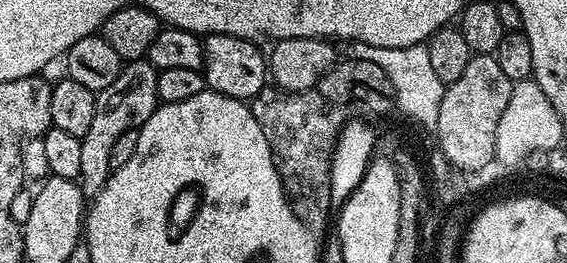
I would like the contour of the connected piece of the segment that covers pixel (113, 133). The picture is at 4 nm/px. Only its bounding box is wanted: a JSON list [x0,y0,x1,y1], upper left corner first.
[79,58,159,197]

